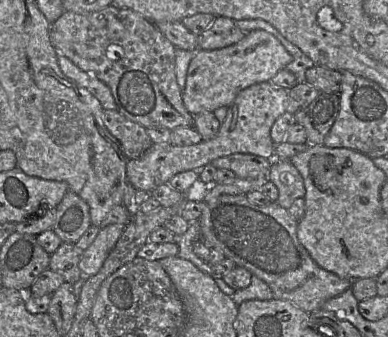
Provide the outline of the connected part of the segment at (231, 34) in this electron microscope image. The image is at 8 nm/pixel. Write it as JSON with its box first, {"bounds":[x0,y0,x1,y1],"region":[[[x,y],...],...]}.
{"bounds":[198,16,245,50],"region":[[[217,16],[213,24],[198,36],[198,48],[202,50],[222,49],[234,45],[245,37],[235,21]]]}

